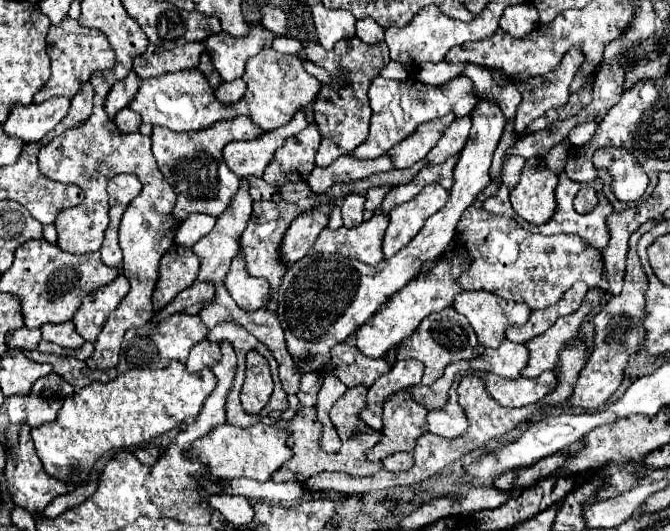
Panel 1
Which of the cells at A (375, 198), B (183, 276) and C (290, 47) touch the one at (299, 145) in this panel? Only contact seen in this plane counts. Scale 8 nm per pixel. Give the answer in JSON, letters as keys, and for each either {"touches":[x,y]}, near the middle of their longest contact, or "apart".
{"A":"apart","B":"apart","C":"apart"}

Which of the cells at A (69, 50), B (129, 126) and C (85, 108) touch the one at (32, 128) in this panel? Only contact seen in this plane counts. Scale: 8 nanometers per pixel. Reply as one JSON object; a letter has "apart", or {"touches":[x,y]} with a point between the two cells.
{"A":{"touches":[51,98]},"B":"apart","C":{"touches":[67,113]}}

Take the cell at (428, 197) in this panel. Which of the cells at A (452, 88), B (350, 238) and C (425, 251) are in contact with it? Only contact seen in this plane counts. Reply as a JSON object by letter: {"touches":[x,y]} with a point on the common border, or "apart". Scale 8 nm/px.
{"A":"apart","B":{"touches":[383,237]},"C":{"touches":[421,228]}}

